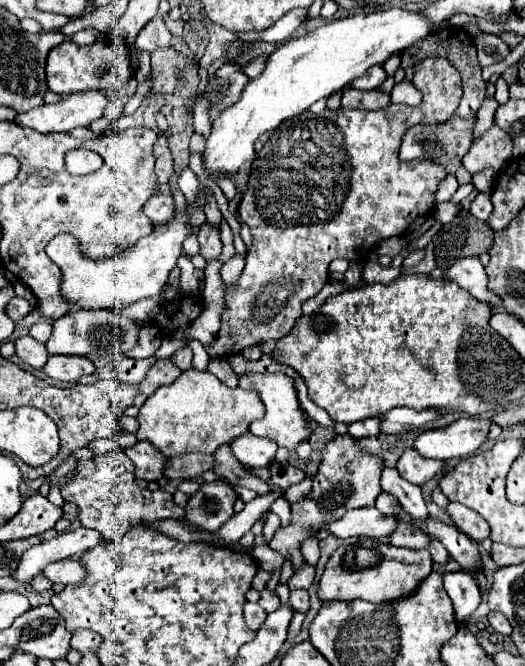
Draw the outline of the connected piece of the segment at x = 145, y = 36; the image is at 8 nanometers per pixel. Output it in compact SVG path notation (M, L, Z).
M162 1L158 7L158 13L154 21L148 21L146 27L141 29L135 39L135 45L146 51L156 51L156 49L166 49L172 45L172 33L166 27L164 17L170 13L170 3Z

